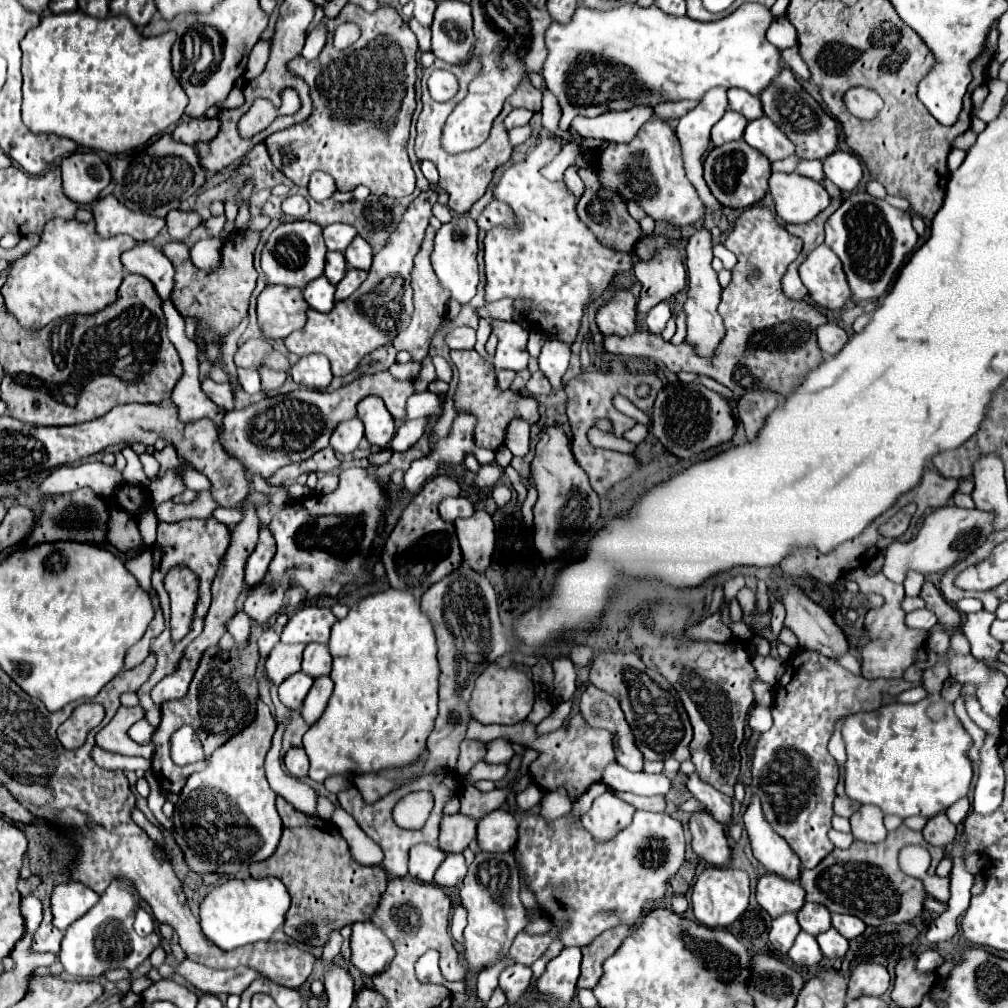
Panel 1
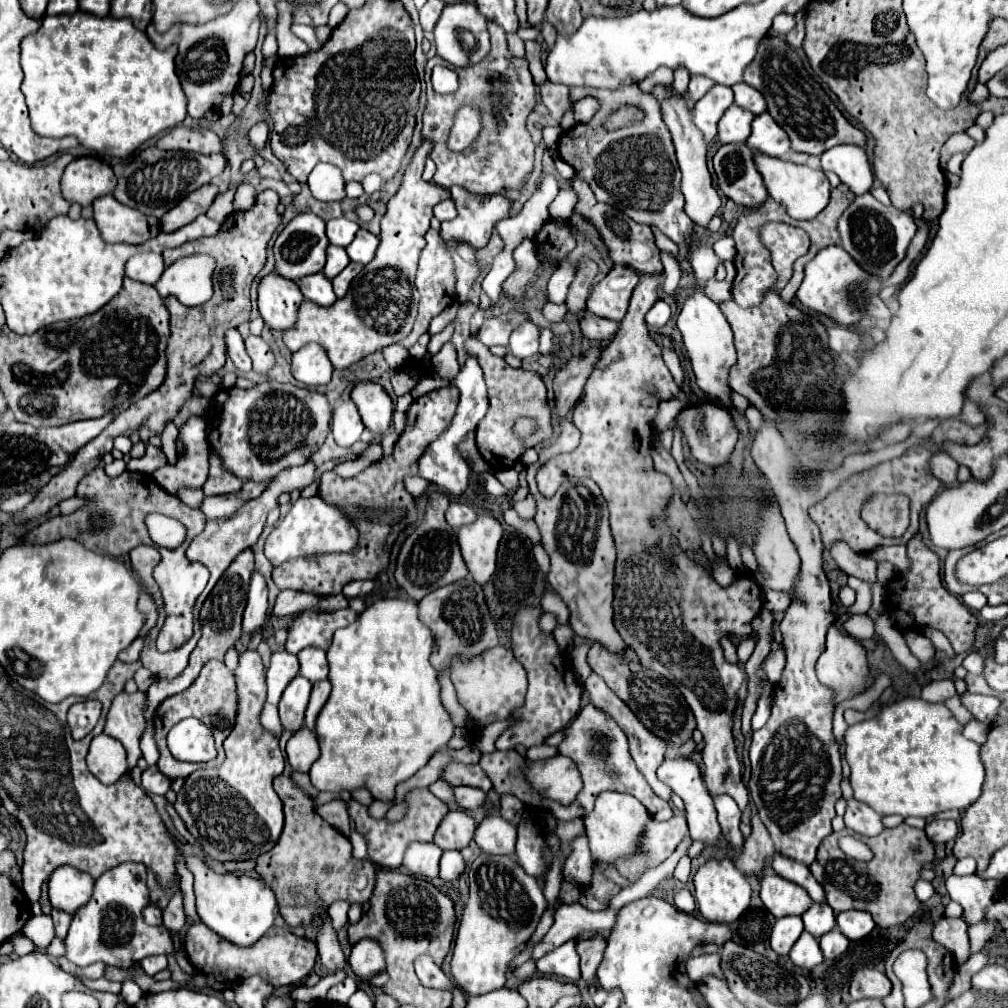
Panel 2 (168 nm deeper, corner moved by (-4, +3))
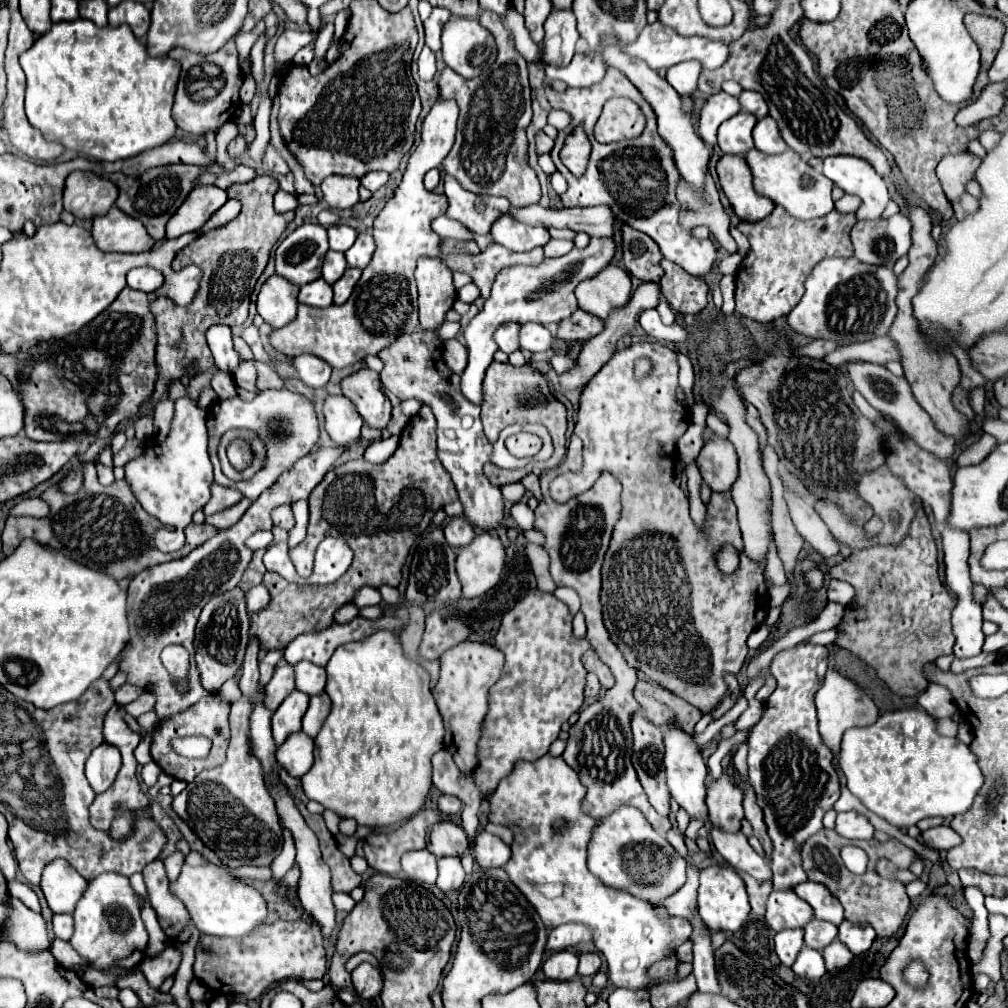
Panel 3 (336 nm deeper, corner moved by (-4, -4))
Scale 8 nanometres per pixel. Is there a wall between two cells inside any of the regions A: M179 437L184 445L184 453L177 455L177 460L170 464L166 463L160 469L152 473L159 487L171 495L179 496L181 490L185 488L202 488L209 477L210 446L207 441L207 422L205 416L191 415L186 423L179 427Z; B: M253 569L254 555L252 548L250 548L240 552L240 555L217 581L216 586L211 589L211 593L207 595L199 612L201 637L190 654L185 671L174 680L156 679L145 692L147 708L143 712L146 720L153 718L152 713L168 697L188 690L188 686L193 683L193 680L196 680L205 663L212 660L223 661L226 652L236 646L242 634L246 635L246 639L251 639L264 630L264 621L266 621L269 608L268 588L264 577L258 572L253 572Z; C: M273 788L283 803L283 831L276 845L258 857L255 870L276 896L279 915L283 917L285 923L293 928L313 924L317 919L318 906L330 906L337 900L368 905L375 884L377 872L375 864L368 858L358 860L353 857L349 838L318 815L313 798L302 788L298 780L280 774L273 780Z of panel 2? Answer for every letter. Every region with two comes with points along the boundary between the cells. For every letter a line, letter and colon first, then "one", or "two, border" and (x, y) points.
A: one
B: two, border (253, 572), (248, 583), (245, 607), (242, 613), (241, 630), (243, 633)
C: one

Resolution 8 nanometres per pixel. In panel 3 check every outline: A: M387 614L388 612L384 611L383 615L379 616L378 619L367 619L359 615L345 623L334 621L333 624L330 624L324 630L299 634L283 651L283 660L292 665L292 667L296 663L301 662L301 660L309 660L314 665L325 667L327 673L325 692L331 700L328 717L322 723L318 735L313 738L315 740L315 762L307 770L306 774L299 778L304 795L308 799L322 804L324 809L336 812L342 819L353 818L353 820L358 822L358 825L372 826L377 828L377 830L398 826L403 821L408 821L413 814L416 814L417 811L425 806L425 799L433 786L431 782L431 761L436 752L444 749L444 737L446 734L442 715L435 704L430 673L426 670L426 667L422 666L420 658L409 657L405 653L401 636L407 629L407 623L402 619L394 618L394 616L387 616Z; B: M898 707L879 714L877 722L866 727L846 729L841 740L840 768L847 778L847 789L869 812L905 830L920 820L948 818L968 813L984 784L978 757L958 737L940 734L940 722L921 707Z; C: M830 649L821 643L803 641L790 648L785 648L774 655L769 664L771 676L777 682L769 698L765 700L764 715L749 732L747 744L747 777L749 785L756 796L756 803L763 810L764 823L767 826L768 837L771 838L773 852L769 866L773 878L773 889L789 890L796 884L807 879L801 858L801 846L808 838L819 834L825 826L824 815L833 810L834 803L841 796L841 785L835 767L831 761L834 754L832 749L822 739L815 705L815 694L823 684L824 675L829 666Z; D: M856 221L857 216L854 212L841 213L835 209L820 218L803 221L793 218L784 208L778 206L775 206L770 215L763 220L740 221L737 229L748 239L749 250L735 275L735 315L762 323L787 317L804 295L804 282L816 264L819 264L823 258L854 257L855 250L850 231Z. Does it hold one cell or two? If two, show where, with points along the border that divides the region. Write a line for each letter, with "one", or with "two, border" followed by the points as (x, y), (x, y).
A: two, border (404, 621), (397, 630), (381, 628), (361, 640), (345, 641), (331, 654), (325, 667)
B: one
C: one
D: one

